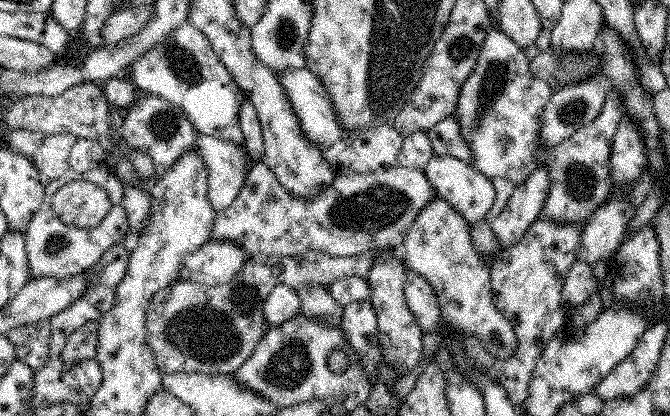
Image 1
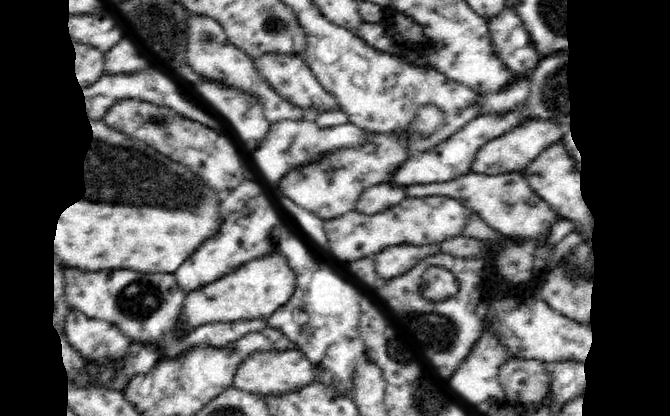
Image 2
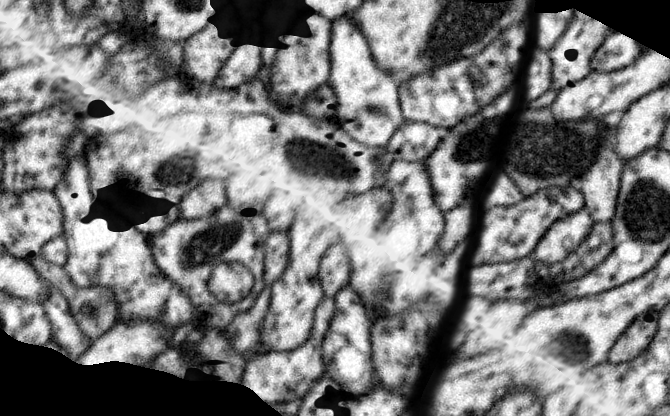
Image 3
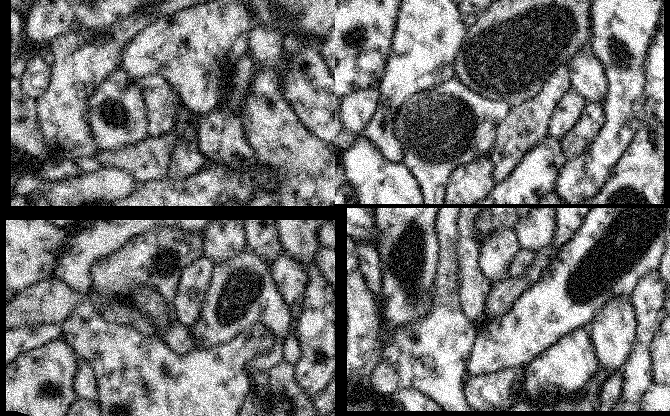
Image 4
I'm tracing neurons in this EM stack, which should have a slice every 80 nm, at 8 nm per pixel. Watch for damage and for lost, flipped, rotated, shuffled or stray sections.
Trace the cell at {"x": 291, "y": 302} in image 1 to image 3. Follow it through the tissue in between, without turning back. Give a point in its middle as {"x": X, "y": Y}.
{"x": 207, "y": 199}

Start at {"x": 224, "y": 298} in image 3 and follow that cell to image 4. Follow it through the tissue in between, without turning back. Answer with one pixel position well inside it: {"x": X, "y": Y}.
{"x": 198, "y": 396}

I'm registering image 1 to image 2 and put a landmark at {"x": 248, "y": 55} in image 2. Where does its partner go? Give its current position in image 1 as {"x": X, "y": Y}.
{"x": 553, "y": 156}

